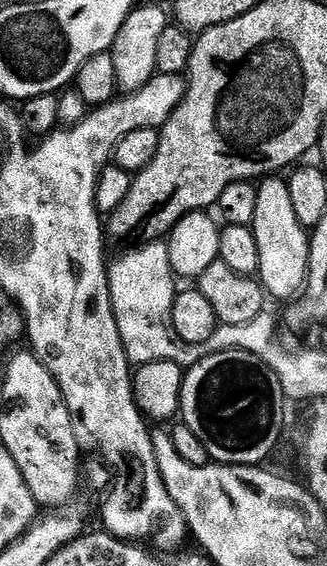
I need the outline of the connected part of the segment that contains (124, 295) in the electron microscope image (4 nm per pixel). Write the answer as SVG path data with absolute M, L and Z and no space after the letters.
M146 241L143 247L109 264L110 296L120 329L120 341L131 364L141 365L152 361L190 359L195 350L174 332L172 305L176 294L176 276L170 264L170 249L162 241Z

